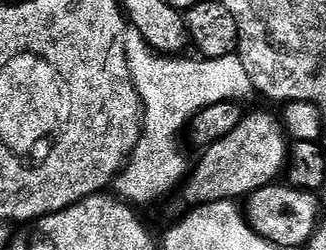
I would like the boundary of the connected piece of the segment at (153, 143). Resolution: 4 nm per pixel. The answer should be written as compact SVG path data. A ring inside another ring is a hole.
M133 29L127 30L124 45L130 76L142 102L142 136L130 154L130 160L118 174L116 195L130 205L154 203L187 178L188 163L186 167L178 138L181 135L183 138L194 116L208 109L208 105L245 100L252 88L248 69L244 69L237 54L219 59L167 57L152 51L144 37Z

